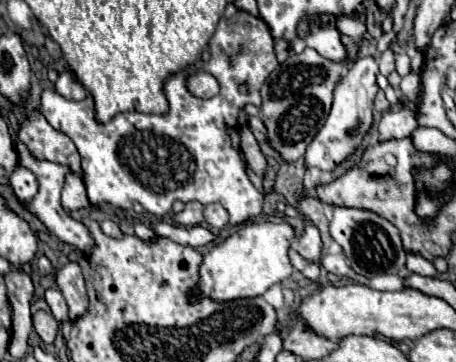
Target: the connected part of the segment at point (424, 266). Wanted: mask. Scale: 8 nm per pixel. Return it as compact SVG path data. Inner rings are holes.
M408 254L408 262L406 262L406 268L410 272L416 272L416 274L422 274L422 276L436 276L440 274L434 264L426 258L422 258L420 254Z

